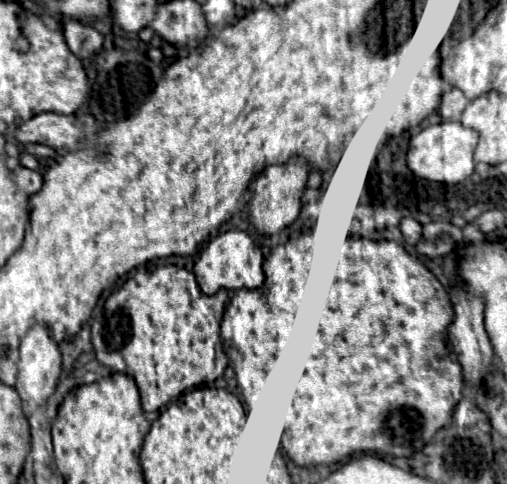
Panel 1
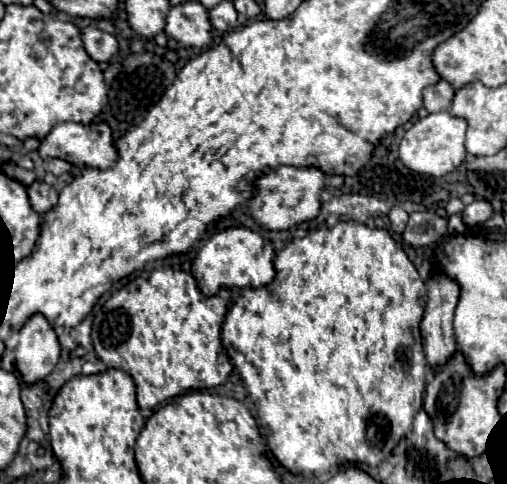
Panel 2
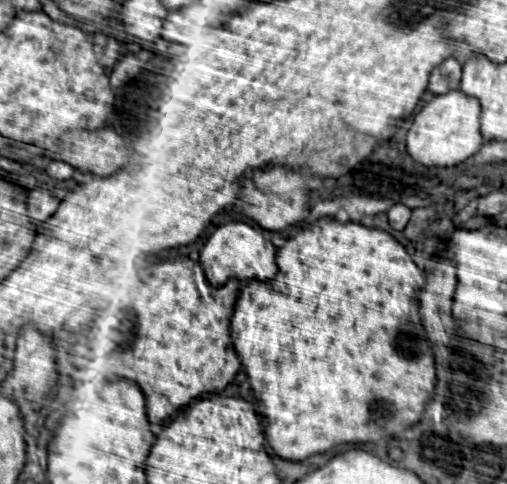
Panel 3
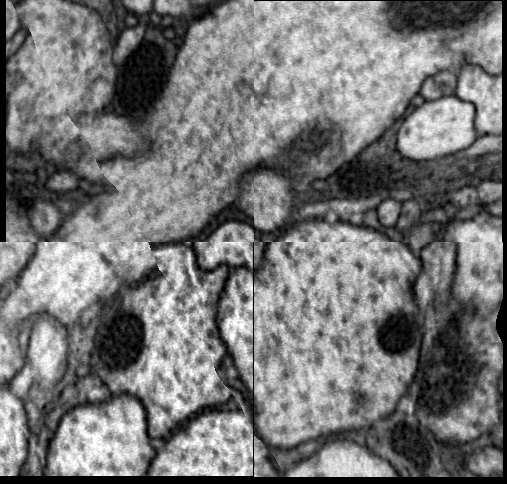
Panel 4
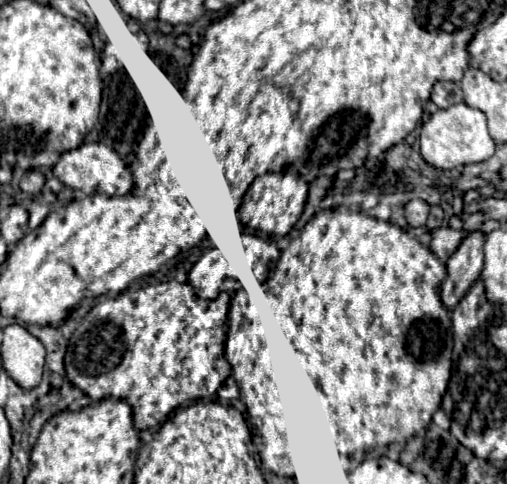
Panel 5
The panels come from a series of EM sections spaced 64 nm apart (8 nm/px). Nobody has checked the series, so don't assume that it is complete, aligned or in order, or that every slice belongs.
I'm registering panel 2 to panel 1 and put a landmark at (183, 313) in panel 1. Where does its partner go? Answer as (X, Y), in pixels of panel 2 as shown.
(182, 315)

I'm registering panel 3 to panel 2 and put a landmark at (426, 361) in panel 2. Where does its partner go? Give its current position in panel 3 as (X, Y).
(431, 351)

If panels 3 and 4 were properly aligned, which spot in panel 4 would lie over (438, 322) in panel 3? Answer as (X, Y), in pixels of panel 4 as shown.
(430, 314)

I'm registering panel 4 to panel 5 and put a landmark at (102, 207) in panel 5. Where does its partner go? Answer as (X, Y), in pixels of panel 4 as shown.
(121, 172)

